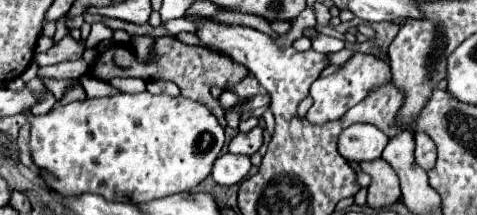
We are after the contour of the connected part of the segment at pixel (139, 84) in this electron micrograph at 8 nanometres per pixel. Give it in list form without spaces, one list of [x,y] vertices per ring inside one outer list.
[[[110,79],[110,85],[120,89],[122,93],[142,93],[146,91],[146,81],[142,79]]]

